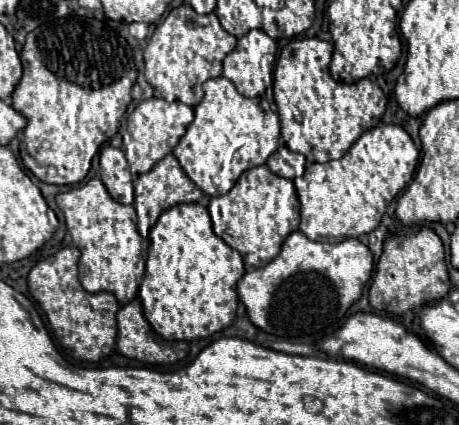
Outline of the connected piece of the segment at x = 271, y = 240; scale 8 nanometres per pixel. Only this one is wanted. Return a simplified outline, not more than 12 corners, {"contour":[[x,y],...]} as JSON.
{"contour":[[247,169],[207,209],[249,269],[299,225],[293,181]]}

